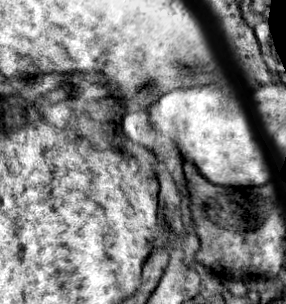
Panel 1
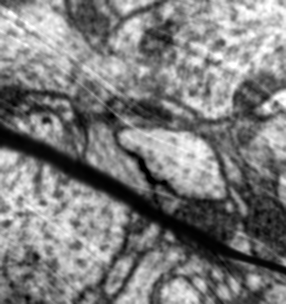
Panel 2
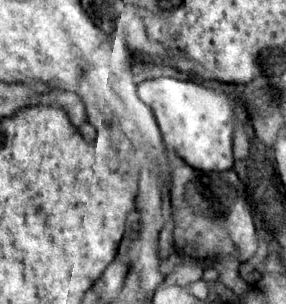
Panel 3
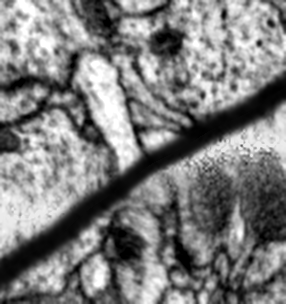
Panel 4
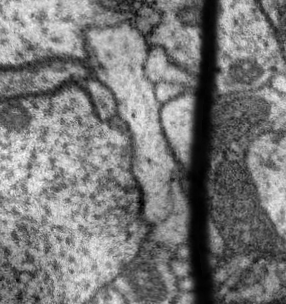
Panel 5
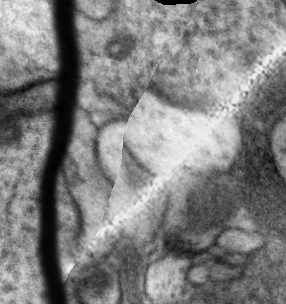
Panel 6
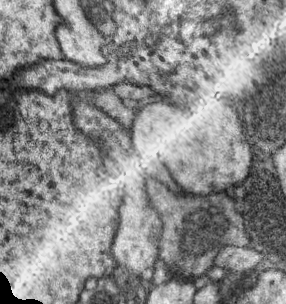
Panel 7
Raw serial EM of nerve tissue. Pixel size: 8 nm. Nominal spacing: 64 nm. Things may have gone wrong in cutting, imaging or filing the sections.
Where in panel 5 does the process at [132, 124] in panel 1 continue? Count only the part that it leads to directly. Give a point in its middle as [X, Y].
[119, 55]

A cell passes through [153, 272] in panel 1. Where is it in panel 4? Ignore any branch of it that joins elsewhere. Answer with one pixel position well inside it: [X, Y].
[95, 274]

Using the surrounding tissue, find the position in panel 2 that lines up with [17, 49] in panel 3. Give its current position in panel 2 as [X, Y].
[6, 52]

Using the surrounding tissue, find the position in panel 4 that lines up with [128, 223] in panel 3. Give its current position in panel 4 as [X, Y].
[116, 217]

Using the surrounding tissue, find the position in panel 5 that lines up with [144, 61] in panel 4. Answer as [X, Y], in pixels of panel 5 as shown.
[171, 30]

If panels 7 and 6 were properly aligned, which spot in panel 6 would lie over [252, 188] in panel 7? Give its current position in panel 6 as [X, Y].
[248, 170]

